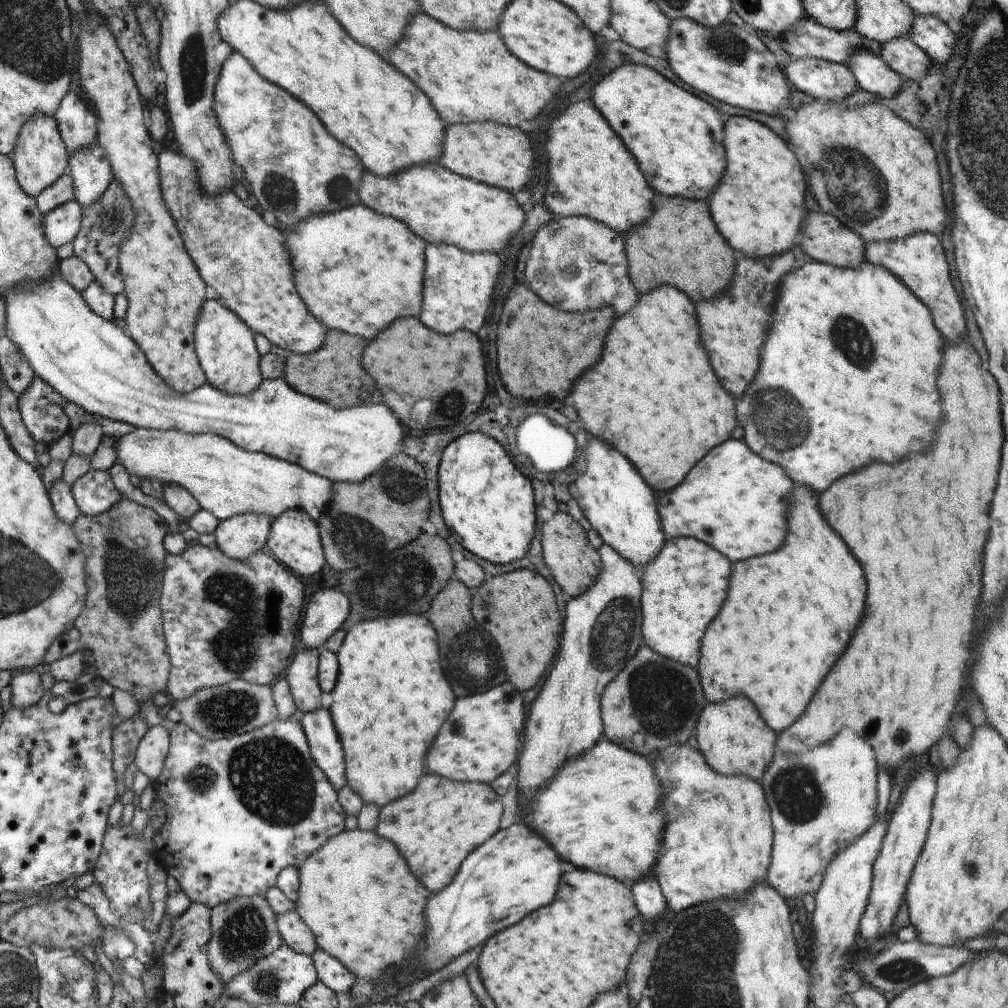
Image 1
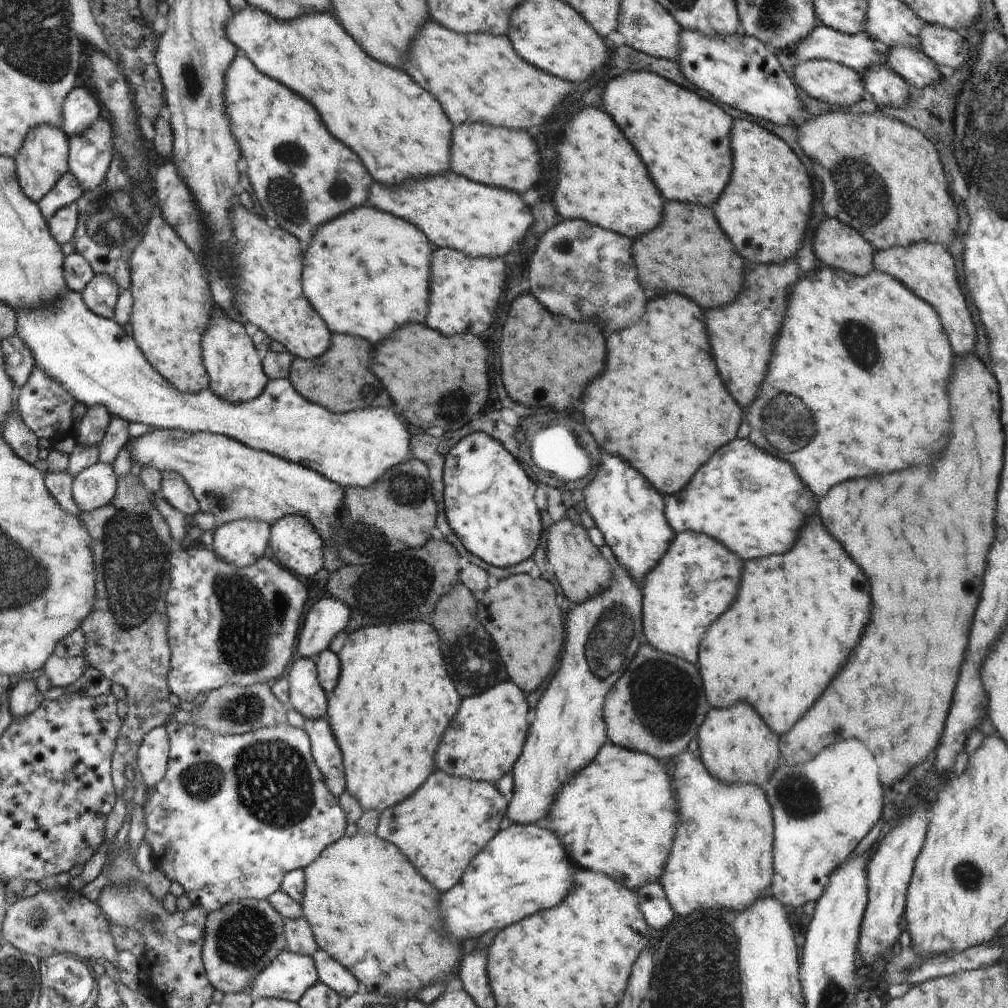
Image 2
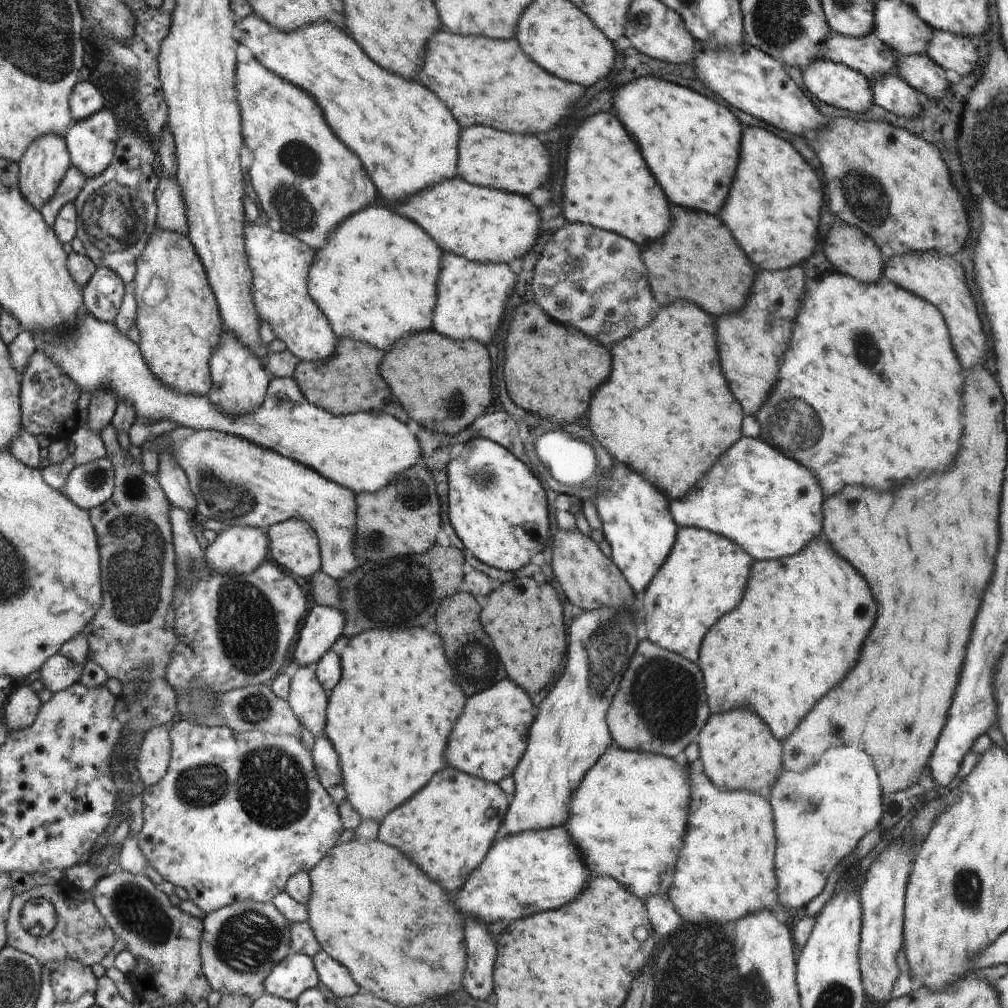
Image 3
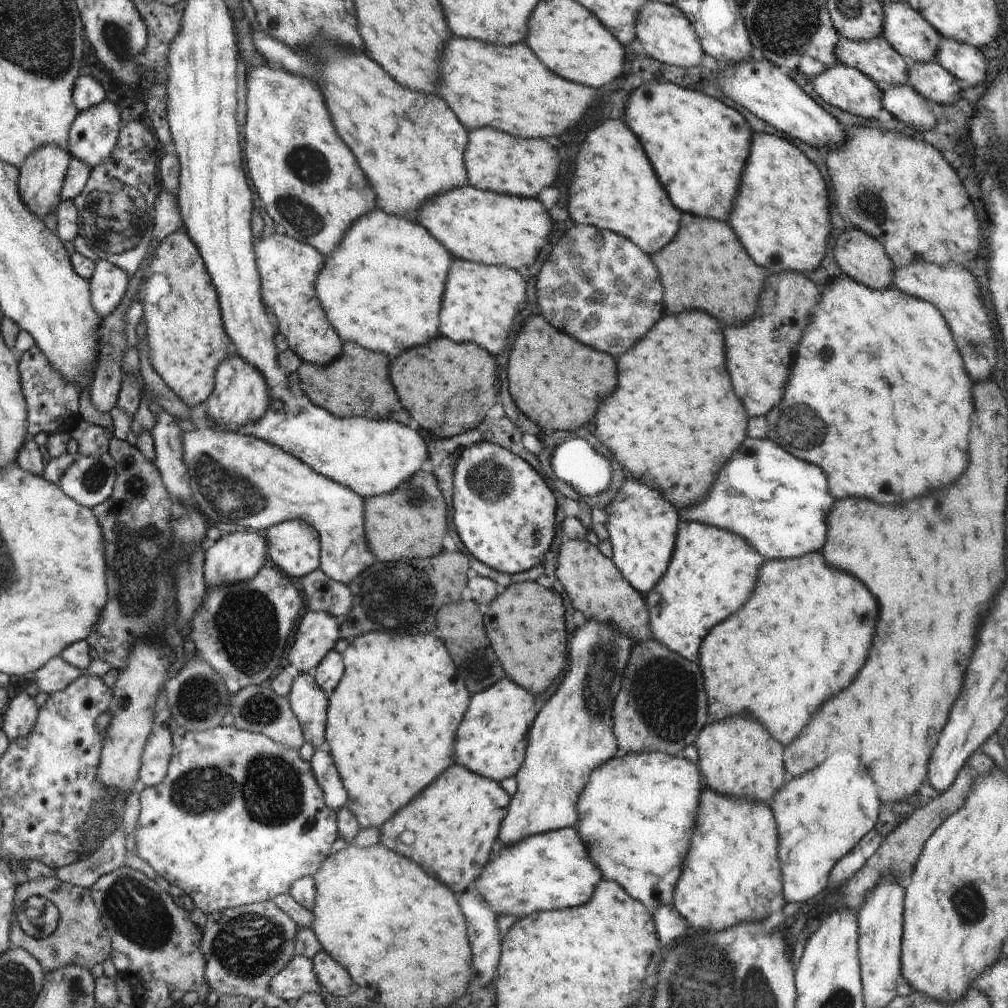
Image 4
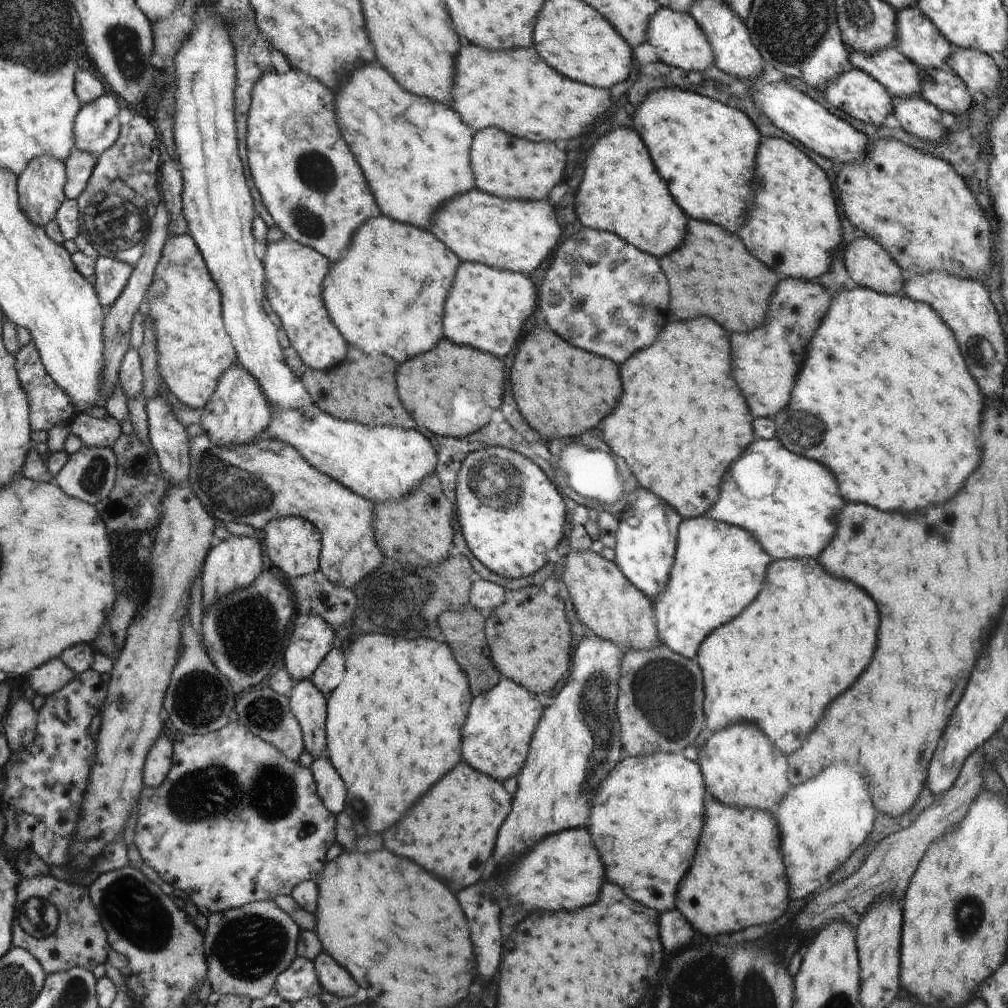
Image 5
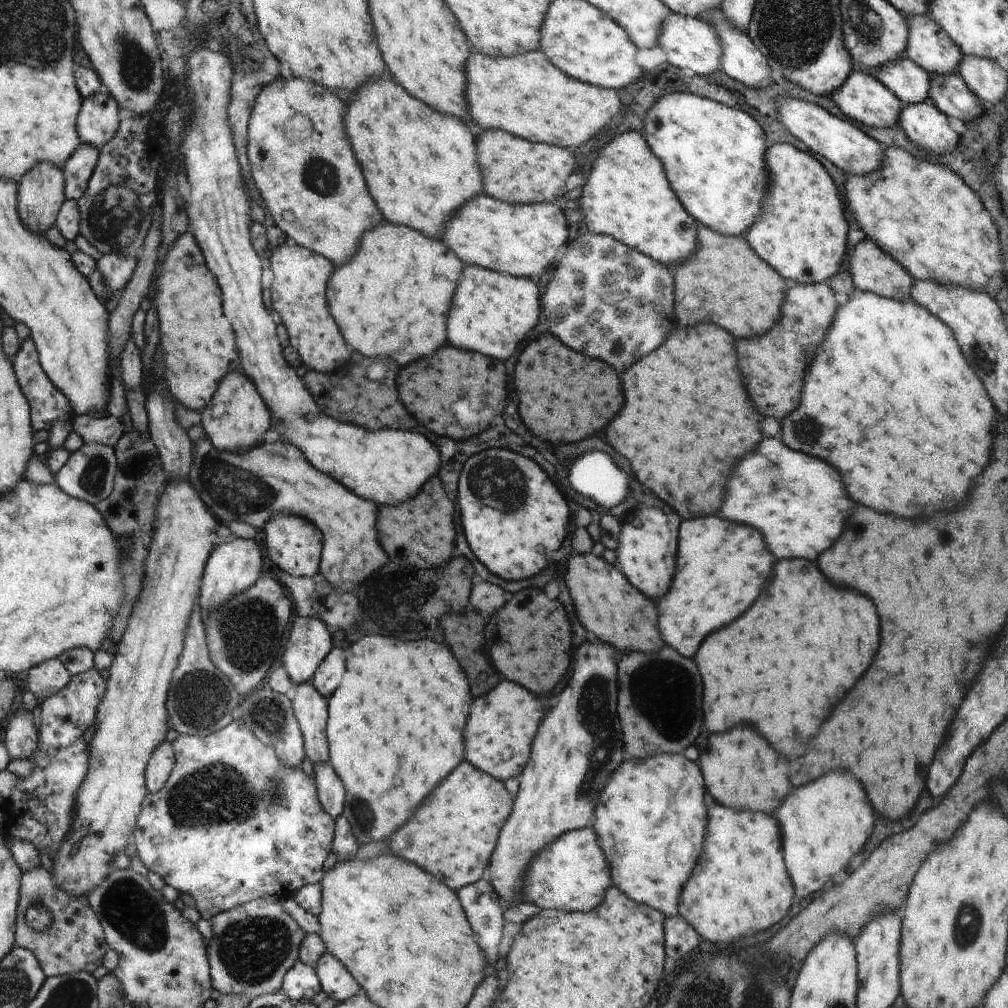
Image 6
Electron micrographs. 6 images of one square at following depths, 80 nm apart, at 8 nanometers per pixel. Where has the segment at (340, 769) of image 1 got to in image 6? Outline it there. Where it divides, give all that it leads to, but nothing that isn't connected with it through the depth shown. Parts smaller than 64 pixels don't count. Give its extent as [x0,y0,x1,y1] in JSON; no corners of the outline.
[313,764,347,818]

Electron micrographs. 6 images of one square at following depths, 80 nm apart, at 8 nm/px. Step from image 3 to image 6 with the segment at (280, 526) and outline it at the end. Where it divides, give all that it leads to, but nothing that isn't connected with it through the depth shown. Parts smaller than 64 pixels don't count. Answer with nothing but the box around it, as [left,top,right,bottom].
[264,511,323,578]

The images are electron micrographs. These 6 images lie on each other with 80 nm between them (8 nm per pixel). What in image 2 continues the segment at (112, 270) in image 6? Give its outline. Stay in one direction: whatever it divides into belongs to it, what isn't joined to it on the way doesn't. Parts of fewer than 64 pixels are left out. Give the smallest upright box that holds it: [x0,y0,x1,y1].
[80,274,120,320]

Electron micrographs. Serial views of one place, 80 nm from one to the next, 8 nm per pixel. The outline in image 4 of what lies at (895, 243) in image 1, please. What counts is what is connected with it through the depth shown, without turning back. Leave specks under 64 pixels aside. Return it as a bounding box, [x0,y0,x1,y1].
[893,261,999,380]

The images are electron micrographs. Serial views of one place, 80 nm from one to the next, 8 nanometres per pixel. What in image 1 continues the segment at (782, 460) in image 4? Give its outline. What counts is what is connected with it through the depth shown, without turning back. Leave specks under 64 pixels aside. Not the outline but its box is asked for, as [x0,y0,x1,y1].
[657,440,795,562]

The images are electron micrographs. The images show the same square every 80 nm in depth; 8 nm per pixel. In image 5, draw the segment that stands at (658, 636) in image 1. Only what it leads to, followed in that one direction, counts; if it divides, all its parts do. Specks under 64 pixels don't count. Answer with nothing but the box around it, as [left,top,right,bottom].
[650,517,772,659]

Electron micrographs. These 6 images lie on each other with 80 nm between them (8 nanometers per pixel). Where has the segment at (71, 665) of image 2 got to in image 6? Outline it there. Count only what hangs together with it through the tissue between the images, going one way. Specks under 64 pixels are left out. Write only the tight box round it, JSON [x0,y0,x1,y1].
[28,658,71,698]

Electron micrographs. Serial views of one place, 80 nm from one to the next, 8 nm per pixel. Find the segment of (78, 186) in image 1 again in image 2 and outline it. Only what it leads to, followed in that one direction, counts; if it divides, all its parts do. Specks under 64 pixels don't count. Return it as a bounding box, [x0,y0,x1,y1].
[70,117,115,191]

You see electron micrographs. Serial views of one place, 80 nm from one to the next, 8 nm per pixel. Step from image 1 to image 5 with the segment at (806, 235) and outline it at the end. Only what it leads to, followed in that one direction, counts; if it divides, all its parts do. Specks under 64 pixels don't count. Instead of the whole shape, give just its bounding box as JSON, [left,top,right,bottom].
[844,238,906,295]

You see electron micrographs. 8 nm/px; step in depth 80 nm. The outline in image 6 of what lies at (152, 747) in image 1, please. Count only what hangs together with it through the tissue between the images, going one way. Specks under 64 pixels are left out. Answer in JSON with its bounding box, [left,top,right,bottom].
[146,741,175,793]

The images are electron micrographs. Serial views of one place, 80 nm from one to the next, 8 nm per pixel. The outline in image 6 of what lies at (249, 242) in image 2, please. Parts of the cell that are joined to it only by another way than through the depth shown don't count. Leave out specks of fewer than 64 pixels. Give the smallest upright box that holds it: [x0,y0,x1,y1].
[270,243,352,373]

